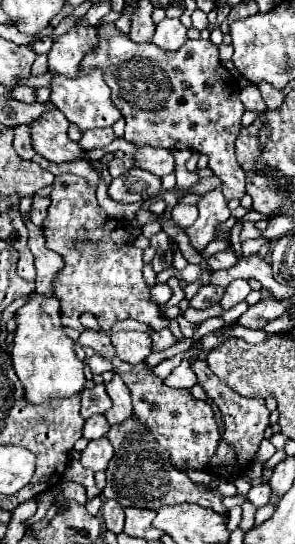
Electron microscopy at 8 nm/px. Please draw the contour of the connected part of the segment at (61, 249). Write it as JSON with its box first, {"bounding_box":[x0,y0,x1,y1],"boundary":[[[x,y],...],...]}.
{"bounding_box":[44,173,169,331],"boundary":[[[62,173],[52,183],[52,205],[44,221],[44,235],[48,247],[60,253],[66,267],[54,281],[56,297],[62,301],[62,325],[80,331],[80,313],[92,313],[108,331],[120,319],[136,319],[152,325],[156,331],[169,327],[169,319],[158,315],[158,305],[150,301],[150,287],[142,275],[142,249],[132,245],[134,237],[126,233],[126,221],[110,219],[96,203],[96,189],[86,179]]]}

